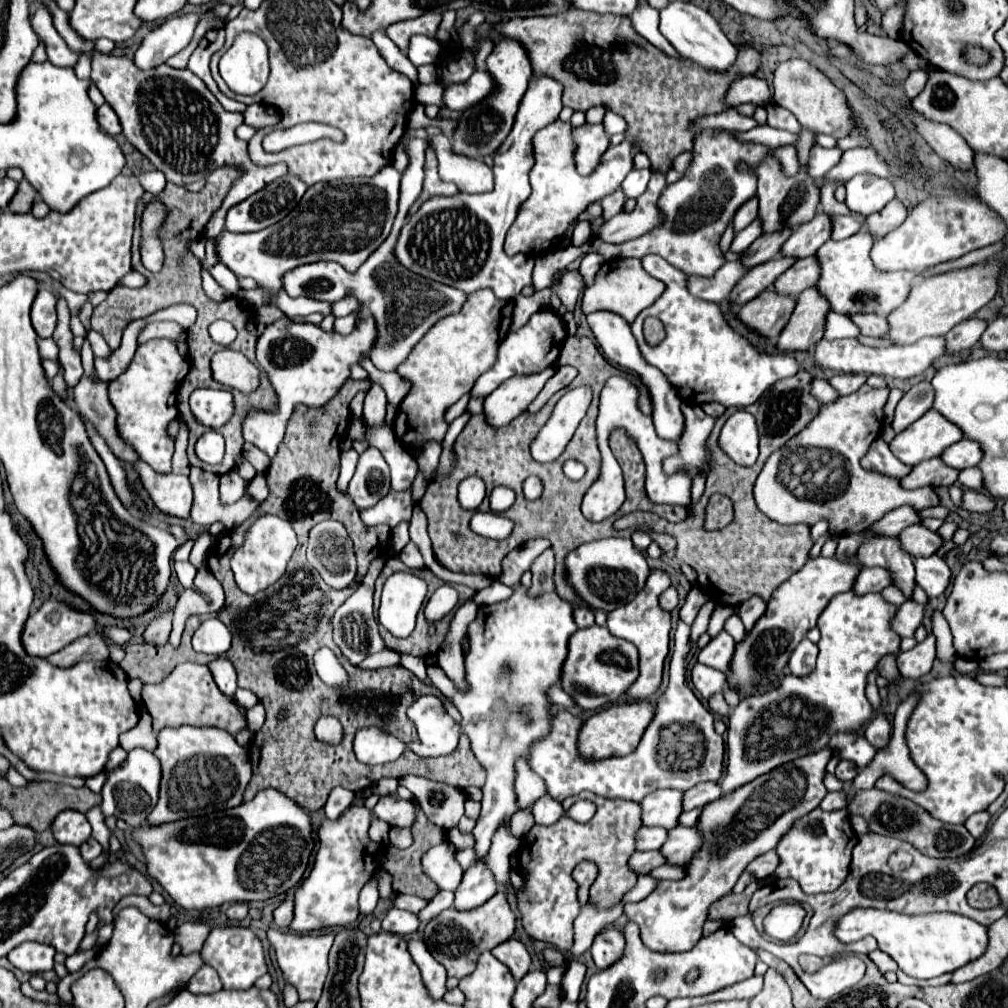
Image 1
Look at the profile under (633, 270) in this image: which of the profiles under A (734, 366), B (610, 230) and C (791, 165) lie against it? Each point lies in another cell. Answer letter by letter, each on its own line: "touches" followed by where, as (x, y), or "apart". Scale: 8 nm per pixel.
A: touches (652, 277)
B: apart
C: touches (623, 257)

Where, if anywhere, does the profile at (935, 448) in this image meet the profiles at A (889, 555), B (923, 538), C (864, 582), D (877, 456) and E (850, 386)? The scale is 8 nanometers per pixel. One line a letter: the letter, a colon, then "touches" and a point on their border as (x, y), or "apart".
A: apart
B: apart
C: apart
D: touches (897, 457)
E: apart

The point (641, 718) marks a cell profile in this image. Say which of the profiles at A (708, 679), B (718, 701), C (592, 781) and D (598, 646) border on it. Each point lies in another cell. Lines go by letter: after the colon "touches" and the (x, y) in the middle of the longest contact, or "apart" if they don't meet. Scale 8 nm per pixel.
A: apart
B: apart
C: touches (619, 755)
D: touches (601, 708)

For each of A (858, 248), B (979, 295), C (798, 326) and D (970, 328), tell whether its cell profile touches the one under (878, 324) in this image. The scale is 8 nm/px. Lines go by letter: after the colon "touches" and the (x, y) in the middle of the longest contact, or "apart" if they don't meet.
A: touches (869, 313)
B: touches (889, 327)
C: apart
D: apart

